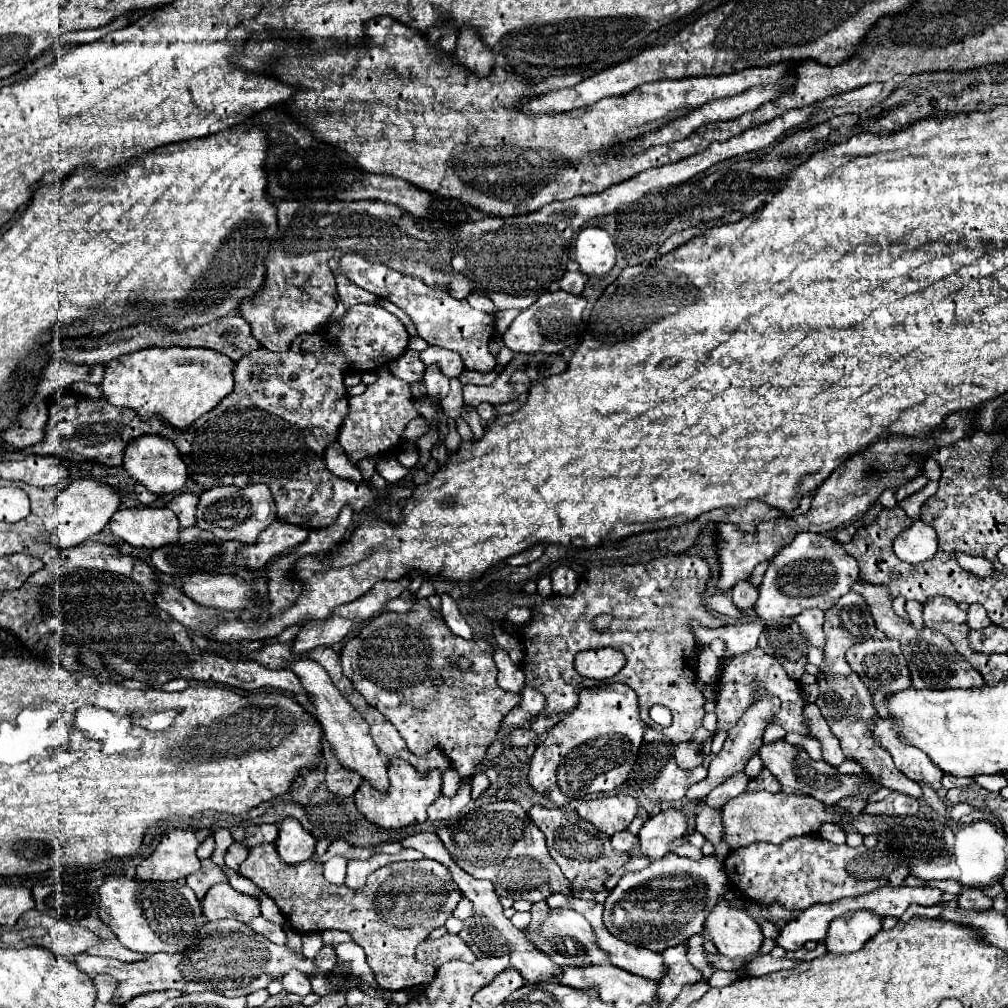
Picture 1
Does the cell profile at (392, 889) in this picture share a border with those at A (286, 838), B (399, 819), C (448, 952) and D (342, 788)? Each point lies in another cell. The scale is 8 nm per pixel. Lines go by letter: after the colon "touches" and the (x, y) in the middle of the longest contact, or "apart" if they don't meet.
A: touches (284, 861)
B: apart
C: touches (419, 960)
D: apart

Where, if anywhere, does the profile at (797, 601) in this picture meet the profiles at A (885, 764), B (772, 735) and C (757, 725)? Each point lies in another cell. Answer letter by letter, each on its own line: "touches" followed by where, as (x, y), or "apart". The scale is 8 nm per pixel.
A: touches (837, 600)
B: apart
C: apart

